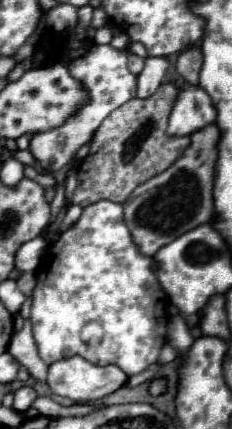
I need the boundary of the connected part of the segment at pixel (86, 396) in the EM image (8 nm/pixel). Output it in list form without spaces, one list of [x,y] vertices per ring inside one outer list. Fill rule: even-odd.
[[[68,357],[48,367],[48,387],[52,393],[76,403],[98,401],[126,383],[126,375],[116,365],[94,365],[82,357]]]

